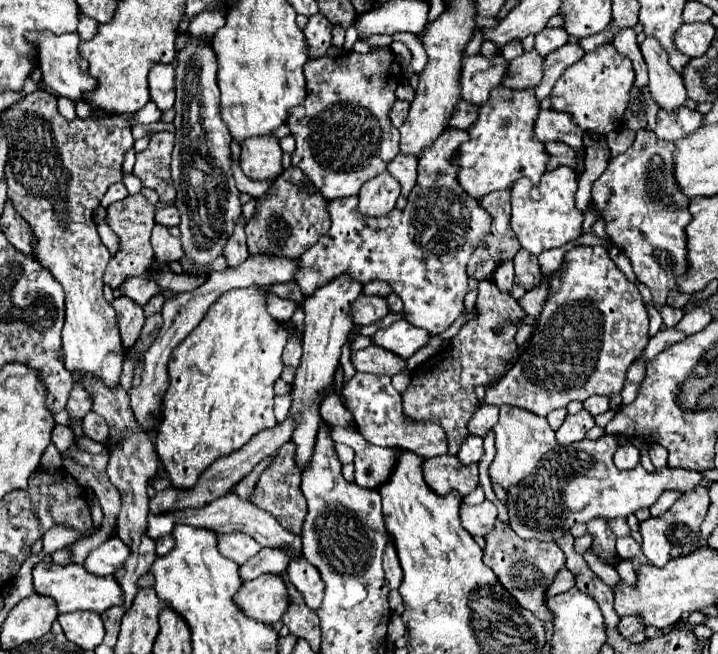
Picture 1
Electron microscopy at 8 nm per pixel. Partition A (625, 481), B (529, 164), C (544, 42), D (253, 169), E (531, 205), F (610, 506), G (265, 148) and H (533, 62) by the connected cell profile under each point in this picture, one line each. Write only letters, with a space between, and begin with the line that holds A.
A F
B
C
D G
E
H

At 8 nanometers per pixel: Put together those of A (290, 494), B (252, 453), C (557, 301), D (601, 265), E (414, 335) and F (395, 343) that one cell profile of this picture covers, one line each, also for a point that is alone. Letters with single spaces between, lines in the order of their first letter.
A
B
C D
E F

